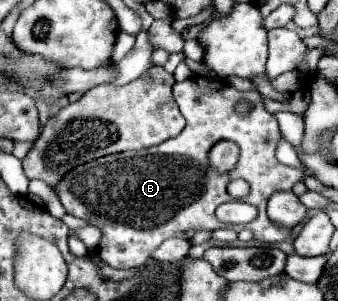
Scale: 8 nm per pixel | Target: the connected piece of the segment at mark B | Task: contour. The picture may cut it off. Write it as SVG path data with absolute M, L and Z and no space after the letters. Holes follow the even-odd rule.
M202 76L176 82L172 92L186 118L186 128L176 138L152 148L110 154L86 162L68 172L56 186L66 214L100 228L102 240L96 250L98 256L114 268L138 268L148 262L154 248L172 236L190 240L194 232L222 228L224 224L216 220L214 210L222 202L232 200L226 192L226 184L234 178L244 178L250 184L250 194L244 202L258 208L258 218L246 226L236 226L236 230L252 230L254 240L262 244L276 244L288 238L290 230L278 228L268 220L266 200L276 190L290 190L294 182L300 182L304 174L312 172L308 168L290 168L276 160L274 150L280 140L280 130L276 118L264 110L260 94L256 90L240 92L222 80ZM240 100L250 104L246 116L236 110ZM218 140L234 140L240 146L236 168L224 176L214 176L206 158L210 146Z

